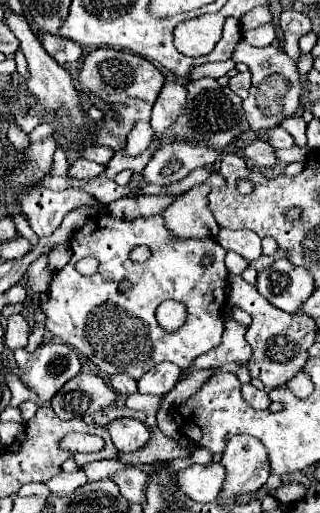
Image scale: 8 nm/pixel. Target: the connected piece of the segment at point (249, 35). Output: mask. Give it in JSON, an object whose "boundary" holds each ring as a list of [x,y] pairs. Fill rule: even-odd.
{"boundary":[[[268,23],[268,25],[264,25],[264,27],[246,31],[246,33],[244,33],[244,39],[246,39],[250,45],[254,45],[254,47],[268,47],[268,45],[276,39],[274,25]]]}

